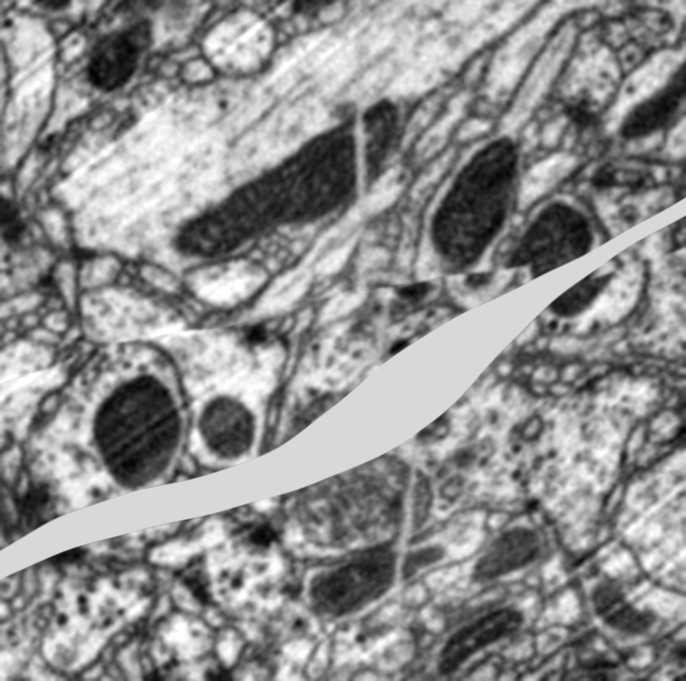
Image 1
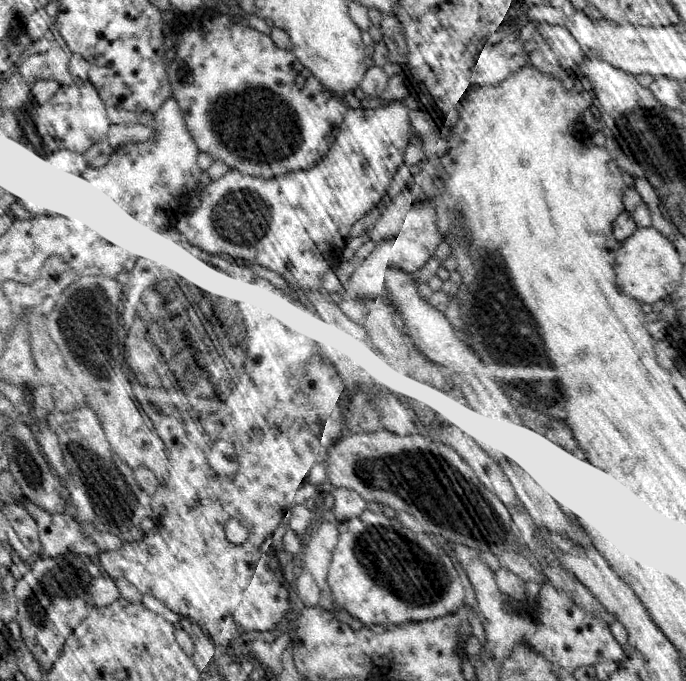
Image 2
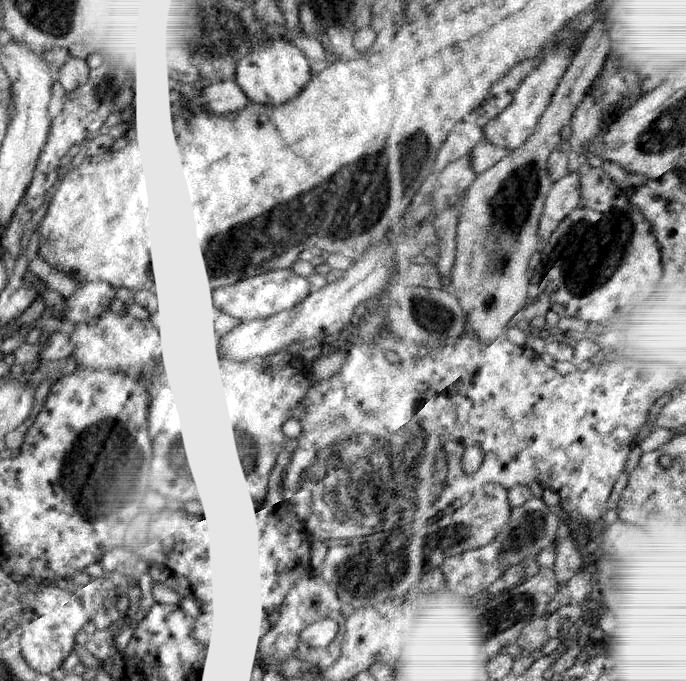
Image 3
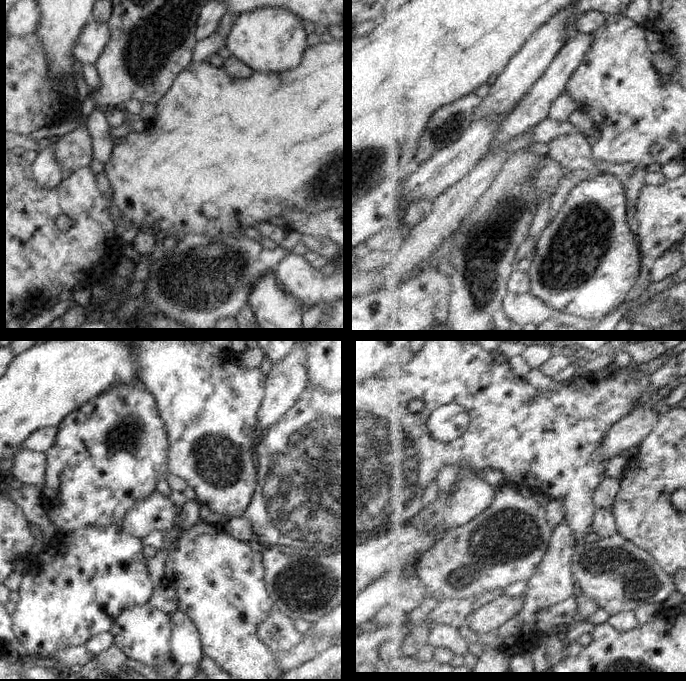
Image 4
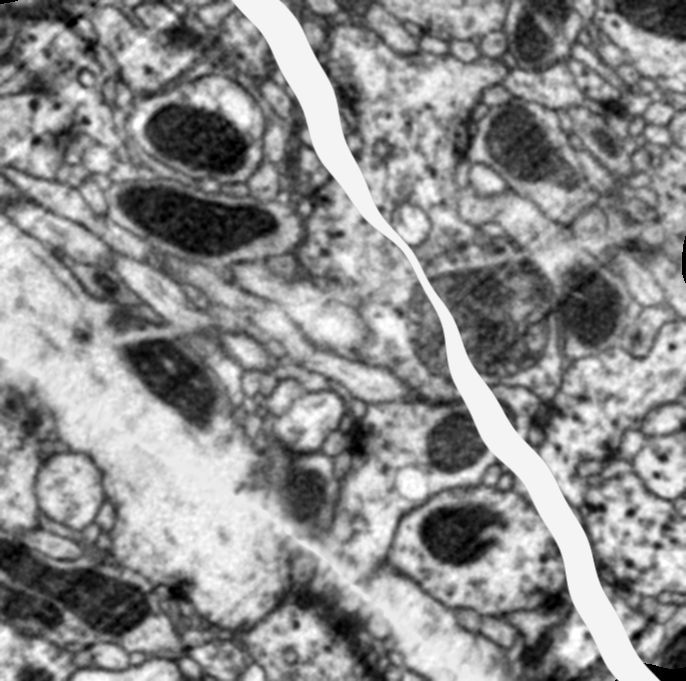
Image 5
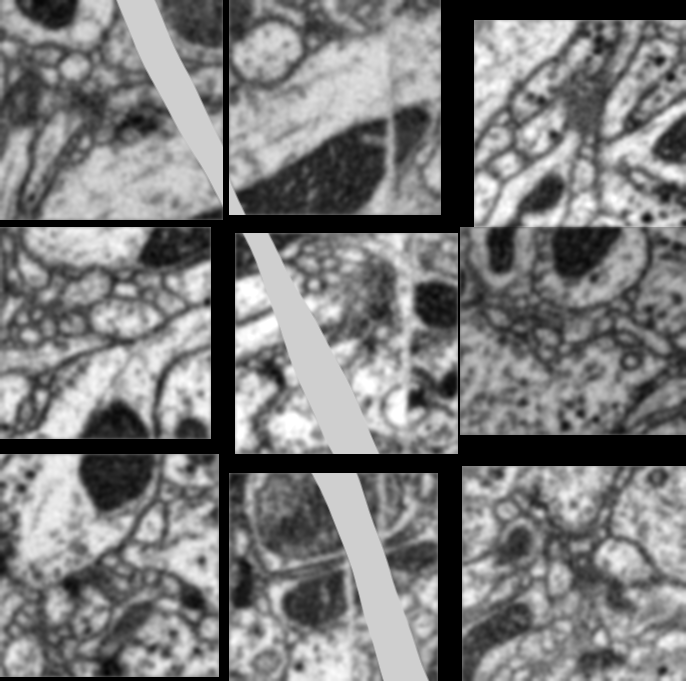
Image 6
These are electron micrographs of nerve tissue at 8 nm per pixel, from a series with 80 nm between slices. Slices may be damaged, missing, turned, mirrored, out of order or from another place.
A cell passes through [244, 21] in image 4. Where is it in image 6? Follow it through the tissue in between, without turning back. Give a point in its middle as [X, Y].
[264, 54]

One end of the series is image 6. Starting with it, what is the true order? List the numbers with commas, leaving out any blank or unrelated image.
6, 3, 1, 2, 5, 4

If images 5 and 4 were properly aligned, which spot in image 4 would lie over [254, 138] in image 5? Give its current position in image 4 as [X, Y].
[565, 305]

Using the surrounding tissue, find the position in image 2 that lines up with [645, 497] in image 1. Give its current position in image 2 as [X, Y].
[150, 634]

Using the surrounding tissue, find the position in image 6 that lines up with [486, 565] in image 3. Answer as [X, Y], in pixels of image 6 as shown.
[479, 579]

